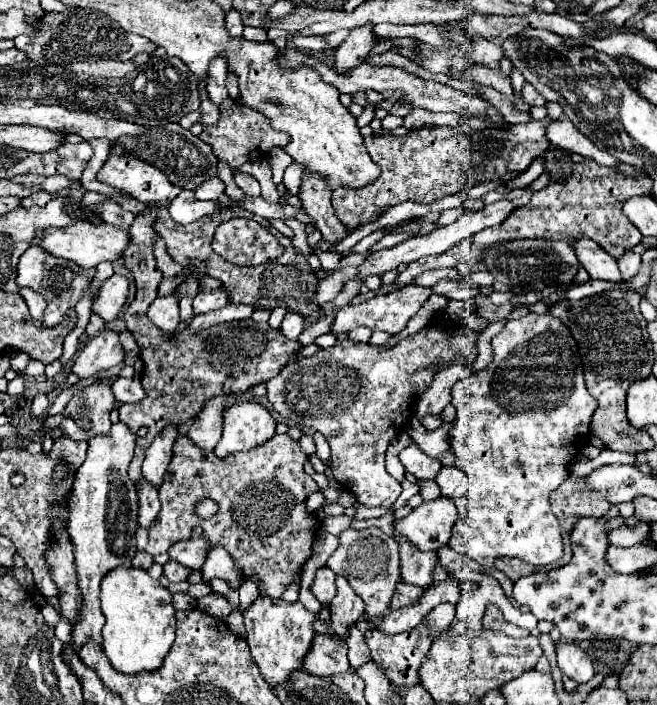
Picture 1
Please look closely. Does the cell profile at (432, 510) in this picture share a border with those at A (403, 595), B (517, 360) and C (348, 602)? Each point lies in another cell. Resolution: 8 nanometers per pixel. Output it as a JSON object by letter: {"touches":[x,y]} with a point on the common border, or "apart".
{"A":"apart","B":{"touches":[451,530]},"C":"apart"}

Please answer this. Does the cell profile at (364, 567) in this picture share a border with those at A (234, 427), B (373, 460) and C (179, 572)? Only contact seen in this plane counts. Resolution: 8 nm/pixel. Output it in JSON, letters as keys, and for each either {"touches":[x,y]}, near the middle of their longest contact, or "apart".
{"A":"apart","B":"apart","C":"apart"}

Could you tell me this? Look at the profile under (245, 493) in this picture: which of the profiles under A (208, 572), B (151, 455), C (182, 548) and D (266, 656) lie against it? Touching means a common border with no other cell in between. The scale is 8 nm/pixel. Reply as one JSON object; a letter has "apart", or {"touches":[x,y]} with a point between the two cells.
{"A":{"touches":[231,559]},"B":{"touches":[168,463]},"C":{"touches":[190,539]},"D":{"touches":[269,599]}}

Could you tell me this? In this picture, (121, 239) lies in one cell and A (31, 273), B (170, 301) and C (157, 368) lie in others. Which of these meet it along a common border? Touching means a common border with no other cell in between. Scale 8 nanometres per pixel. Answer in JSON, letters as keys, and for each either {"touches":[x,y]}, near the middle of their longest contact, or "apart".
{"A":{"touches":[60,257]},"B":"apart","C":{"touches":[127,243]}}

